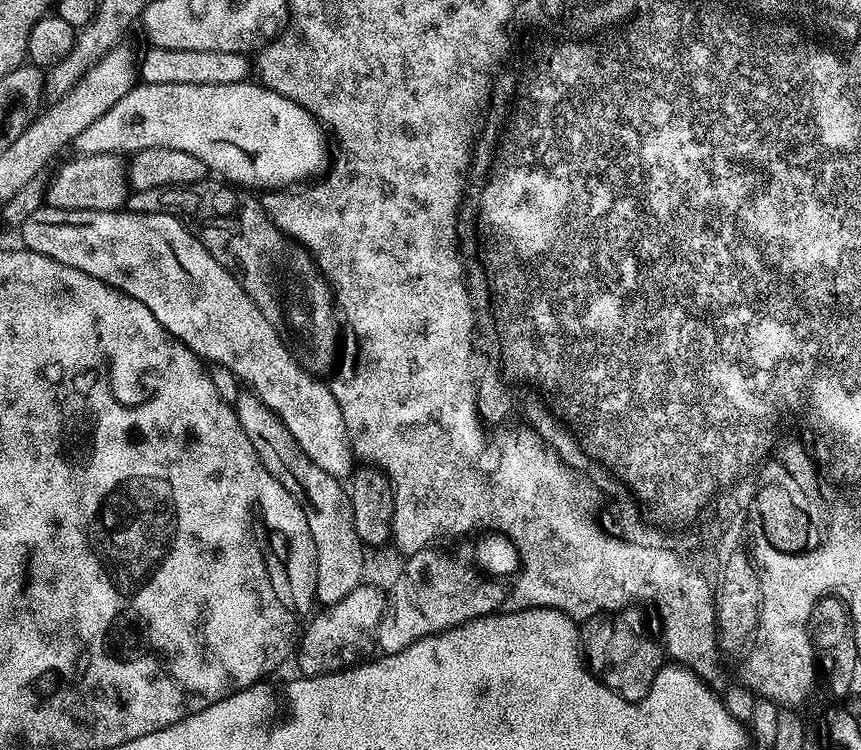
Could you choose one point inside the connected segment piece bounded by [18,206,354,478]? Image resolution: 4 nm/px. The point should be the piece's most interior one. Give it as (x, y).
(157, 258)

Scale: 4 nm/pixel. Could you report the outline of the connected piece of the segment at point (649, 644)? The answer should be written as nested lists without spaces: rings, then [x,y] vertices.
[[[633,606],[615,613],[608,666],[602,673],[602,679],[608,685],[608,689],[631,704],[636,704],[642,698],[646,698],[646,694],[650,694],[654,678],[666,664],[659,619],[651,611],[643,612],[642,609],[643,607]]]

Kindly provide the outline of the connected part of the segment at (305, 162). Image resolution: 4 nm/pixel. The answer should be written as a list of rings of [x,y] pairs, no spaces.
[[[259,82],[230,86],[137,83],[124,98],[115,102],[106,114],[102,114],[96,122],[90,122],[90,126],[86,126],[82,134],[78,134],[74,148],[82,156],[111,152],[135,154],[147,148],[182,150],[203,160],[217,177],[223,178],[233,186],[243,186],[248,190],[264,190],[269,186],[292,186],[297,182],[307,181],[304,180],[307,176],[315,177],[315,172],[320,167],[320,171],[325,167],[330,156],[326,133],[316,121],[316,117],[302,110],[298,102],[290,102],[290,98],[271,92]]]

